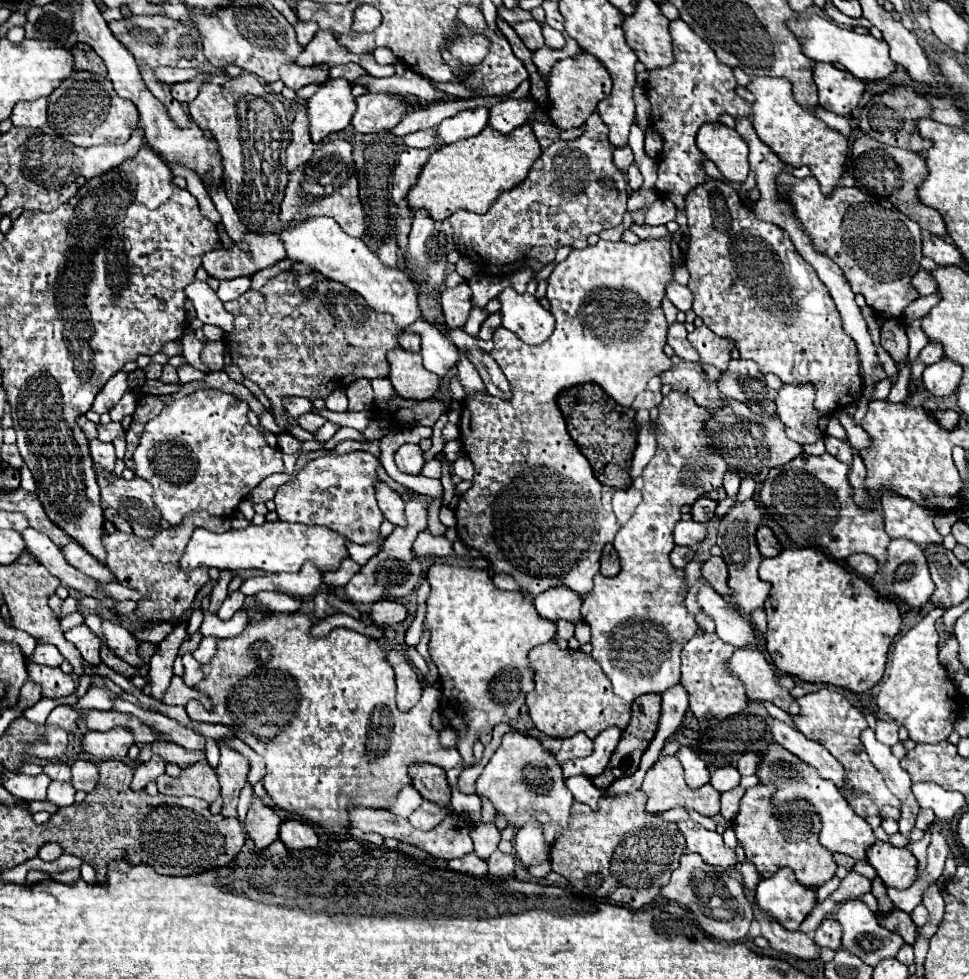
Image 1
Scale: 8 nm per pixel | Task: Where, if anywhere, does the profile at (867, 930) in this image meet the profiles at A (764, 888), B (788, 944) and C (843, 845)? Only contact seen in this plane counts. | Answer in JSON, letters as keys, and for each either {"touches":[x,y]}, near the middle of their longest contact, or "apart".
{"A":"apart","B":"apart","C":"apart"}

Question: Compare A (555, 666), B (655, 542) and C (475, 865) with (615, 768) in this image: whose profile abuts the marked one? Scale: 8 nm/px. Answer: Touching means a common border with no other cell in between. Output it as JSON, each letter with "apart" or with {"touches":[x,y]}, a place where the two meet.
{"A":{"touches":[629,719]},"B":{"touches":[647,693]},"C":"apart"}

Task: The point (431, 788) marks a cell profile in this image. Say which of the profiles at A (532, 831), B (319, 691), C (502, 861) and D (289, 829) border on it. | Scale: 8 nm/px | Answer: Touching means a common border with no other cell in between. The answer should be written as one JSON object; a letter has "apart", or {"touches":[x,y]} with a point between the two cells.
{"A":"apart","B":{"touches":[423,762]},"C":"apart","D":"apart"}

